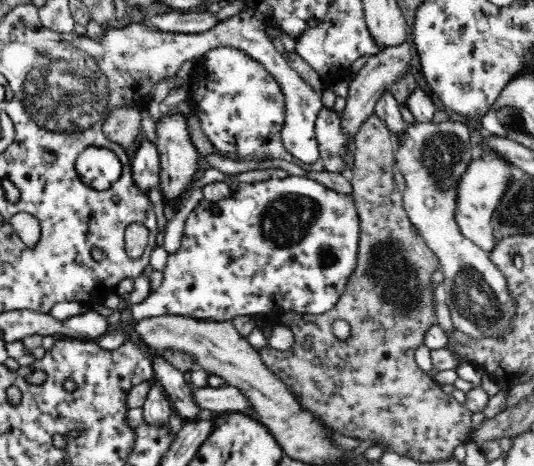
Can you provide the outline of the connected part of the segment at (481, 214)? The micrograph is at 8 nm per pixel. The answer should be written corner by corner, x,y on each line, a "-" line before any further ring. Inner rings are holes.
482,152
475,155
469,162
467,169
457,182
457,199
455,204
455,221
460,232
478,245
482,250
490,252
497,240
493,233
491,218
494,209
497,209
503,192
507,189
511,178
515,175
511,171
514,167
493,152

